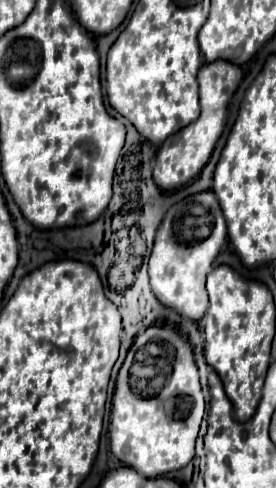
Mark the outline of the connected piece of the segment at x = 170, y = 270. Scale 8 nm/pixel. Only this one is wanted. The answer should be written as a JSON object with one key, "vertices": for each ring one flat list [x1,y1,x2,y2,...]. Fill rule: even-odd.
{"vertices":[[204,190,204,192,191,196,190,201,180,201,173,205,158,228,154,248,152,248,152,254,148,260,148,276,150,276,150,286,152,286,154,296,164,306,170,306,176,312,180,312,184,318,200,320,208,308,206,276,208,276,208,270,212,268,212,262,214,262,216,254,220,252,224,240,226,240,226,220,222,216,220,204,212,190],[192,202,199,202,204,206,204,212,210,212,214,216,214,226,212,226,208,238,194,242,194,244,180,244,174,238,173,221,182,215,182,209,187,209,187,203]]}

